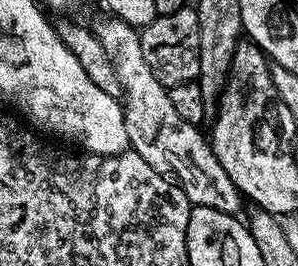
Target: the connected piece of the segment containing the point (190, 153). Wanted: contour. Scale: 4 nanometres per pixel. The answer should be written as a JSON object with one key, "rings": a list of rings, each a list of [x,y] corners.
{"rings":[[[106,17],[96,34],[100,45],[104,45],[104,53],[108,53],[108,61],[112,61],[112,69],[116,69],[116,77],[120,77],[124,106],[124,125],[128,129],[129,150],[134,151],[156,173],[165,175],[167,179],[178,184],[195,207],[220,209],[224,213],[237,216],[244,204],[238,186],[224,173],[224,165],[214,156],[207,136],[198,132],[193,123],[184,121],[180,113],[172,106],[169,90],[148,69],[148,61],[144,61],[142,36],[139,28],[117,17]]]}

